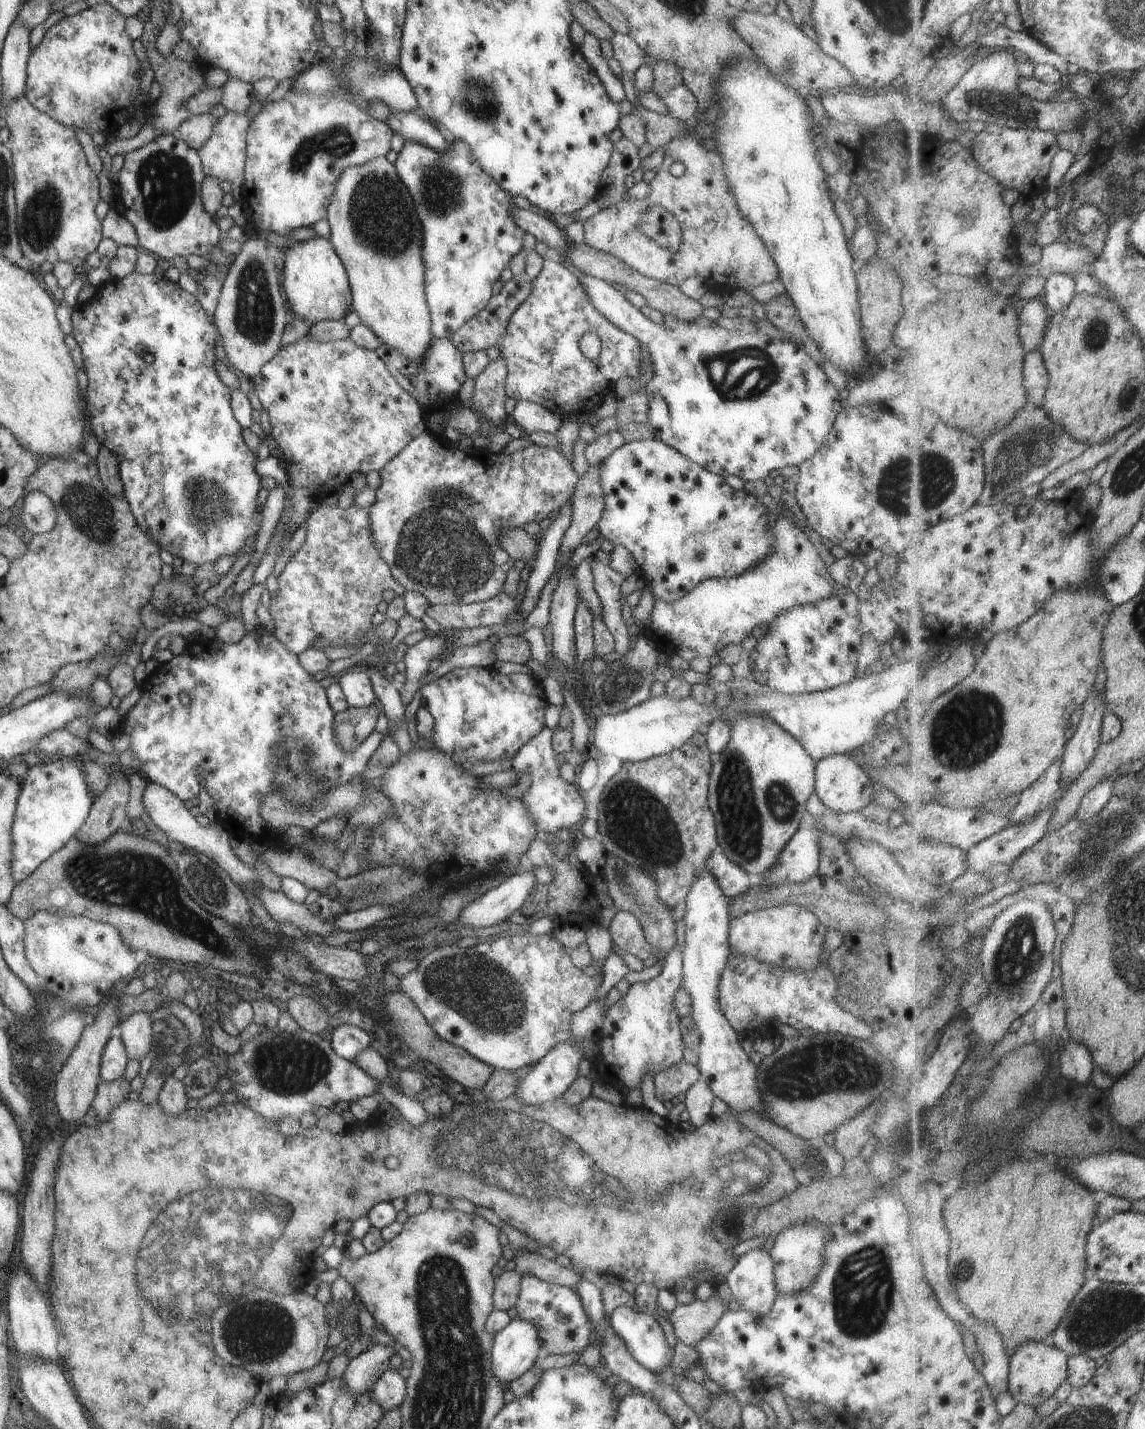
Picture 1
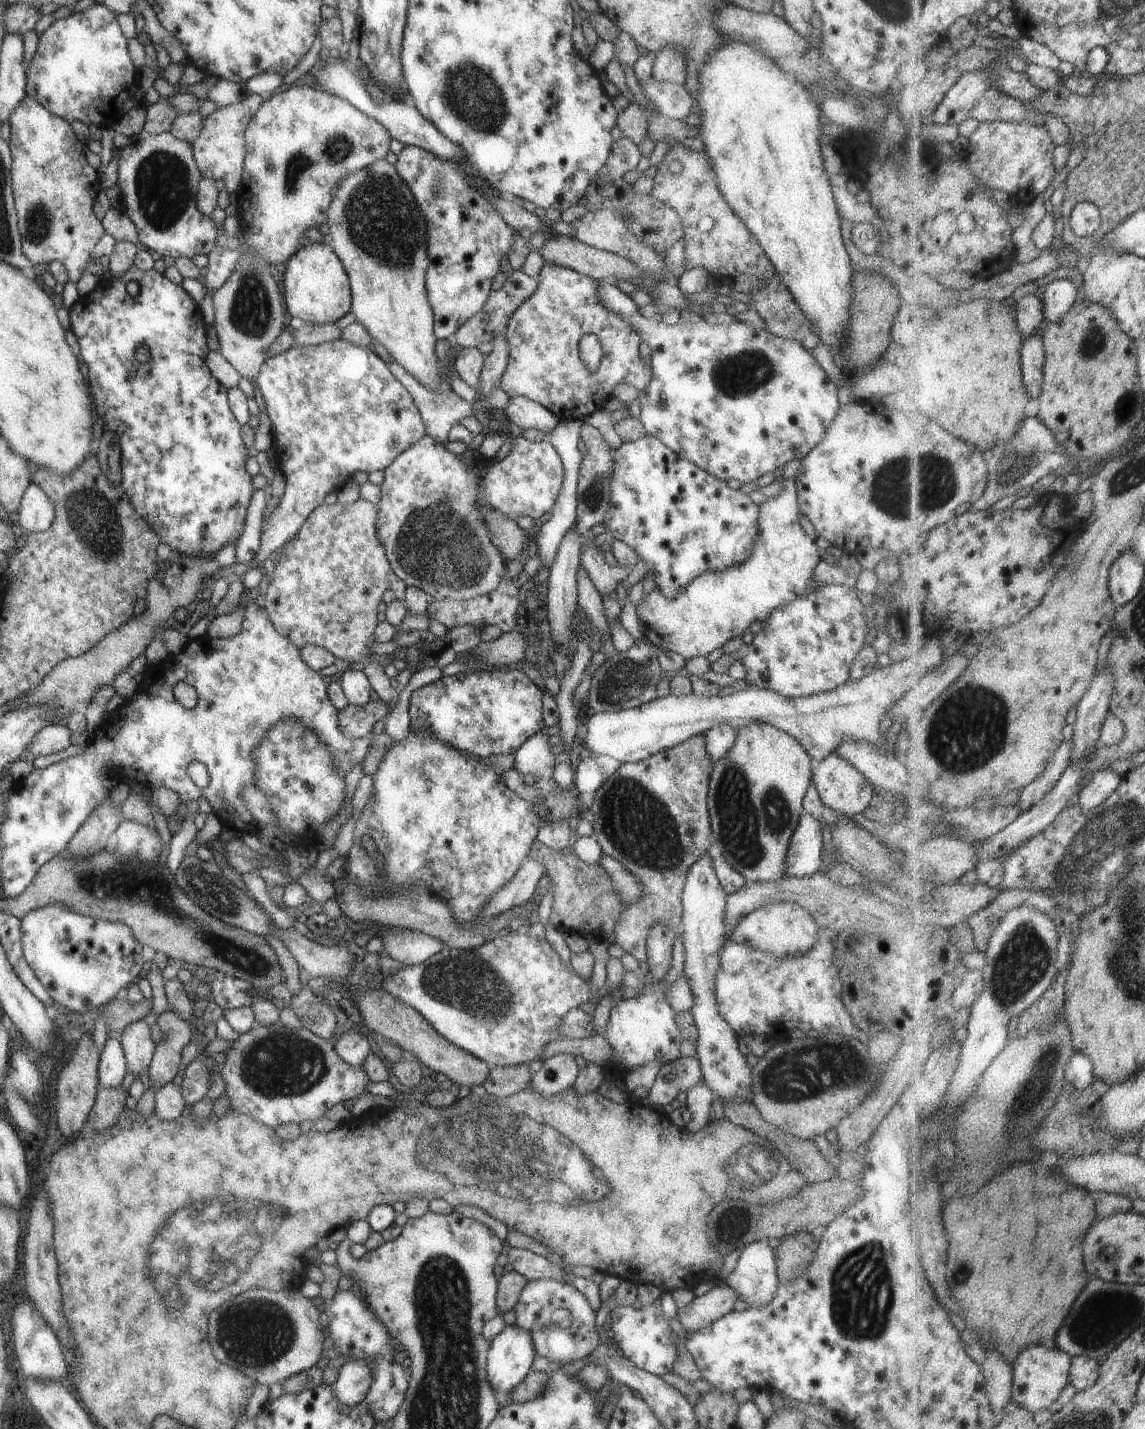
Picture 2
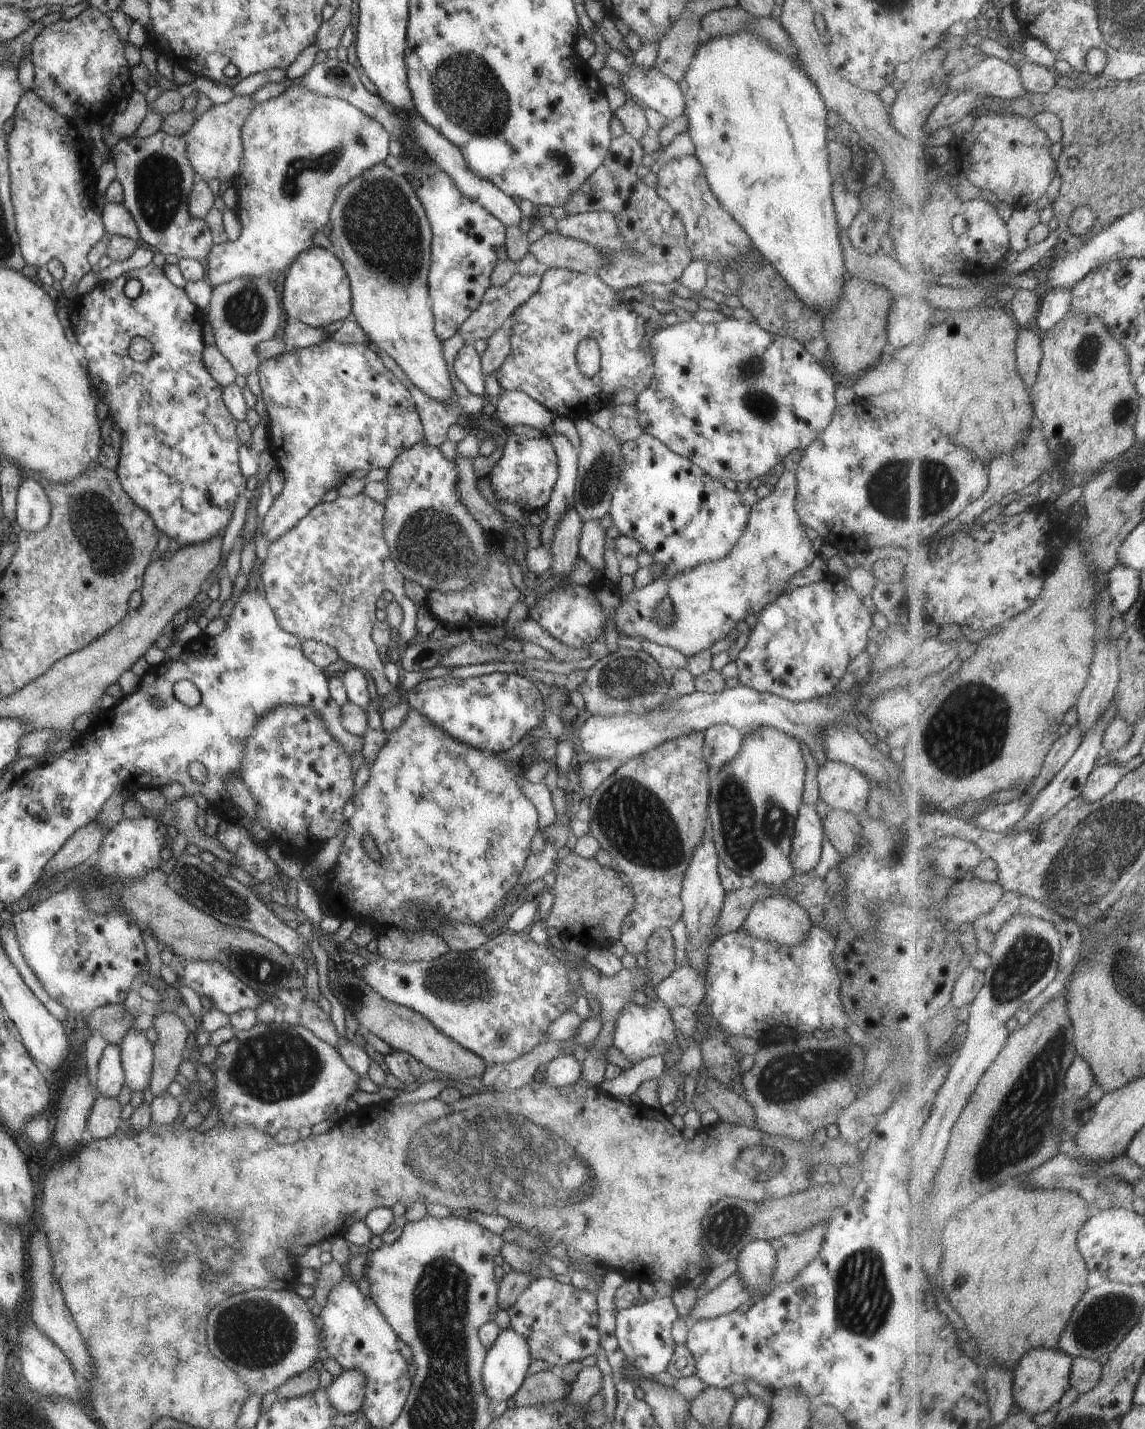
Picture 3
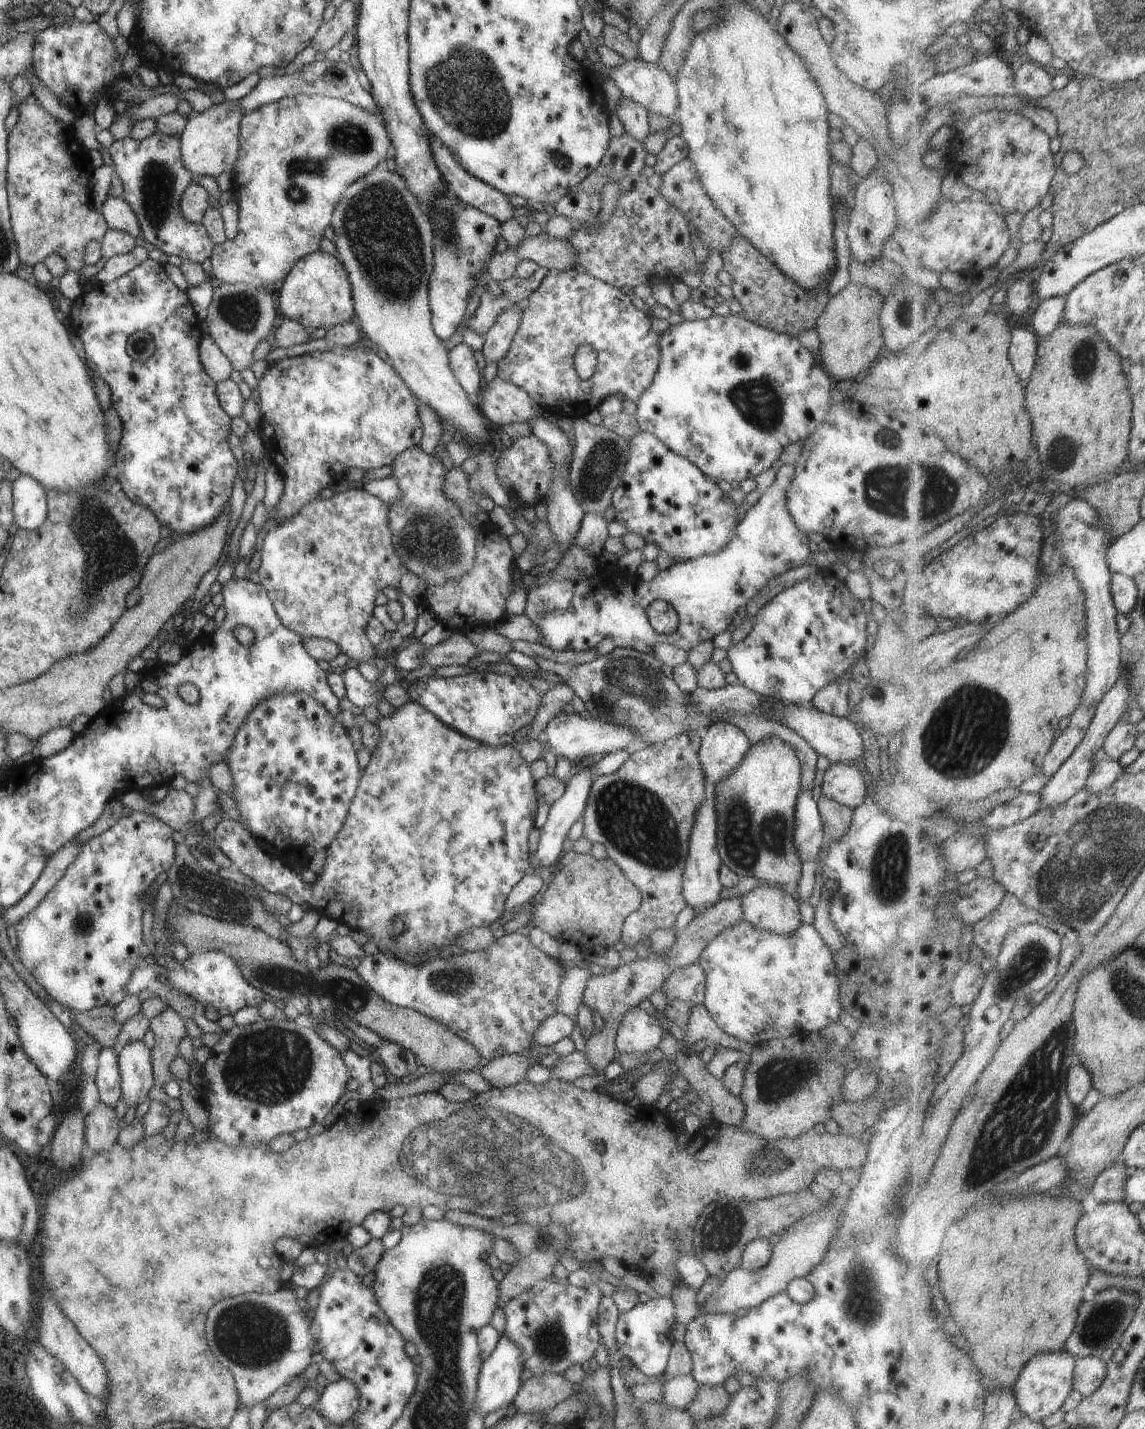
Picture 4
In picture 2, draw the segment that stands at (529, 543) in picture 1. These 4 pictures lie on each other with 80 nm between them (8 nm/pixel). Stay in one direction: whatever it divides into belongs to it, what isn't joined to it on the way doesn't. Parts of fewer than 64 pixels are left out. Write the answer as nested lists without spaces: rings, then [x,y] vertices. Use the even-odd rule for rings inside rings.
[[[482,507],[480,513],[495,548],[501,551],[507,562],[517,559],[523,546],[530,540],[530,534],[515,521],[505,518],[499,511]]]

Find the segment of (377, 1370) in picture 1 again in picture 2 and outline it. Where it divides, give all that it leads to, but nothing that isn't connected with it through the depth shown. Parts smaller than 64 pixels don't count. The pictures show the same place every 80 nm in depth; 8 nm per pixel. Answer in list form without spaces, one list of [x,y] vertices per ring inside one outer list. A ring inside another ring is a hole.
[[[353,1359],[338,1369],[338,1377],[331,1385],[334,1397],[345,1406],[353,1406],[365,1398],[372,1381],[369,1361]]]

